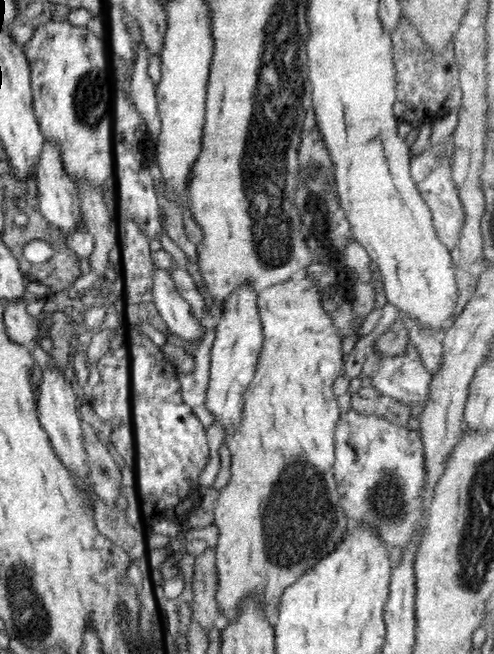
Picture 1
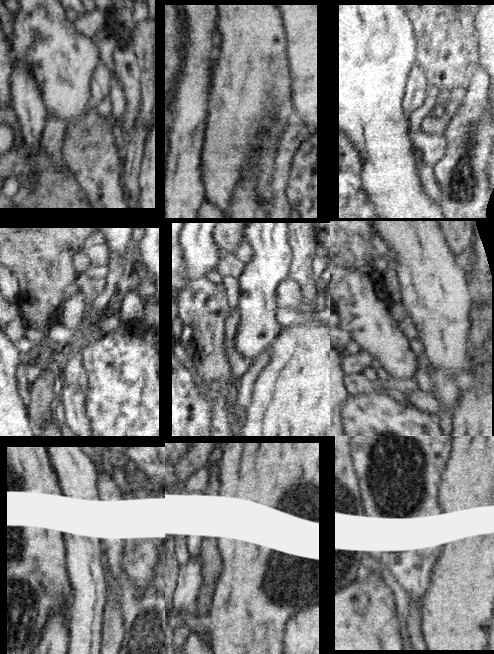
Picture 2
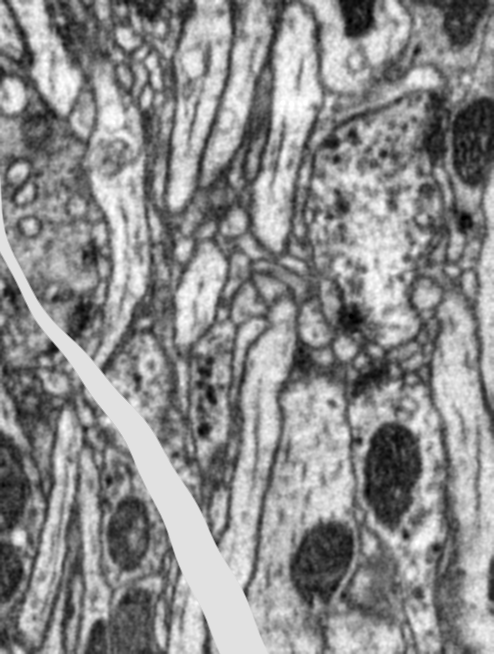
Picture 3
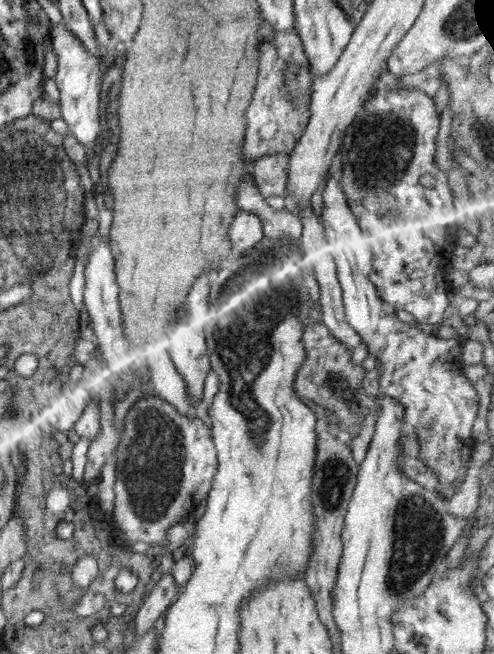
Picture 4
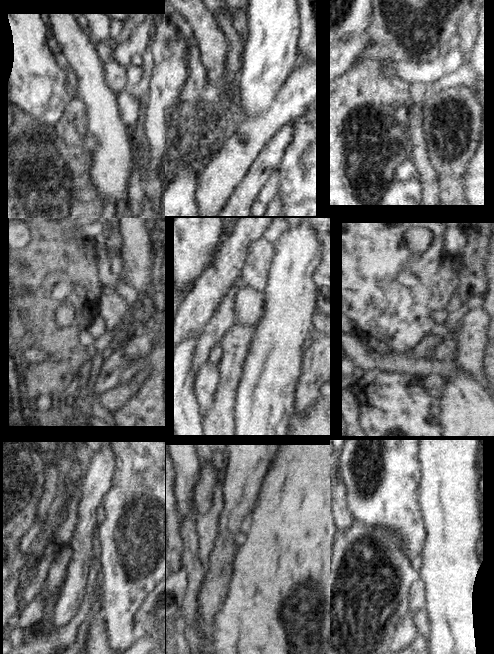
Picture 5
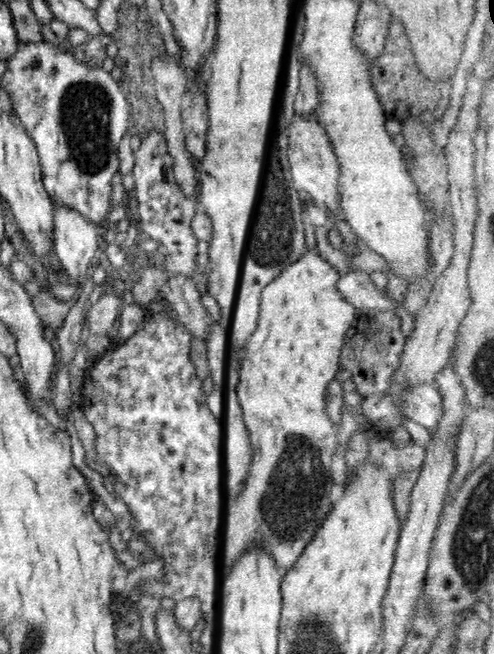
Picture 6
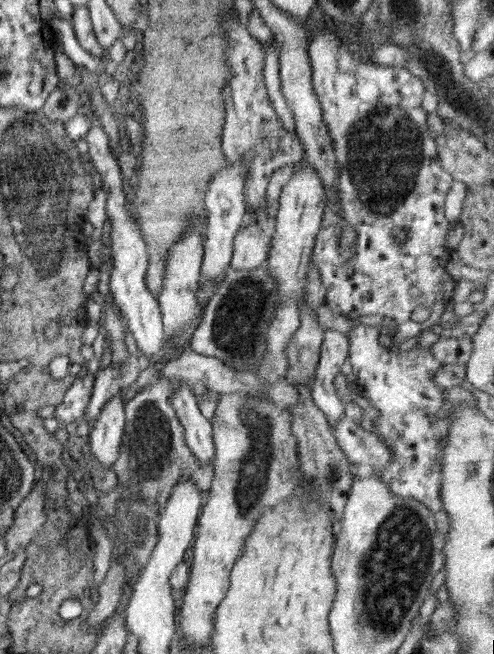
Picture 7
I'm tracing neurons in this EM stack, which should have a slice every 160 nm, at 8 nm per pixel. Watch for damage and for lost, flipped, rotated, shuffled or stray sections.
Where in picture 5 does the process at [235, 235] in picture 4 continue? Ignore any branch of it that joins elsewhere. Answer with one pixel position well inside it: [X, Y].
[255, 273]

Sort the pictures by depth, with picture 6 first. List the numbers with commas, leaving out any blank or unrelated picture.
6, 1, 2, 3, 5, 7, 4

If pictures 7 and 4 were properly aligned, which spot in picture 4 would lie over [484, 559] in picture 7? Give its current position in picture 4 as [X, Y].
[488, 557]

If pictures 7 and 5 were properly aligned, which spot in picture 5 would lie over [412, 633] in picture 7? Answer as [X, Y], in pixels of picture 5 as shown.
[400, 637]

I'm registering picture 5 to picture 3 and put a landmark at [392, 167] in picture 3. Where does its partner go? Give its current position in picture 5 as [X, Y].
[367, 161]

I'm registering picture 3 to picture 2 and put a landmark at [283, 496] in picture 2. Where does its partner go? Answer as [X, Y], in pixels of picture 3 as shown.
[304, 505]

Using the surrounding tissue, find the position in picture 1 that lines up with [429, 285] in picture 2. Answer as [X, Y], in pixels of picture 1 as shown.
[424, 293]

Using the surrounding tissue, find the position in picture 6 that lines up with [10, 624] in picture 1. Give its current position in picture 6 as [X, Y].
[4, 626]

